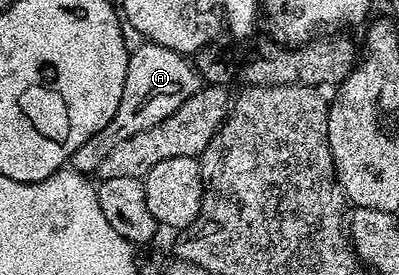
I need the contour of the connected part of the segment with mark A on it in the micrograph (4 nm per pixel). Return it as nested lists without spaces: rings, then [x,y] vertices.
[[[141,43],[141,46],[130,52],[127,63],[127,75],[123,83],[123,99],[119,99],[119,111],[103,131],[91,135],[79,151],[75,151],[71,158],[71,167],[77,173],[86,175],[96,174],[99,163],[107,156],[107,151],[115,147],[115,143],[123,143],[123,139],[131,139],[131,135],[139,135],[139,131],[147,131],[147,127],[155,127],[155,123],[163,123],[167,115],[179,111],[191,95],[202,88],[203,82],[197,68],[188,56],[176,53],[162,45]]]

